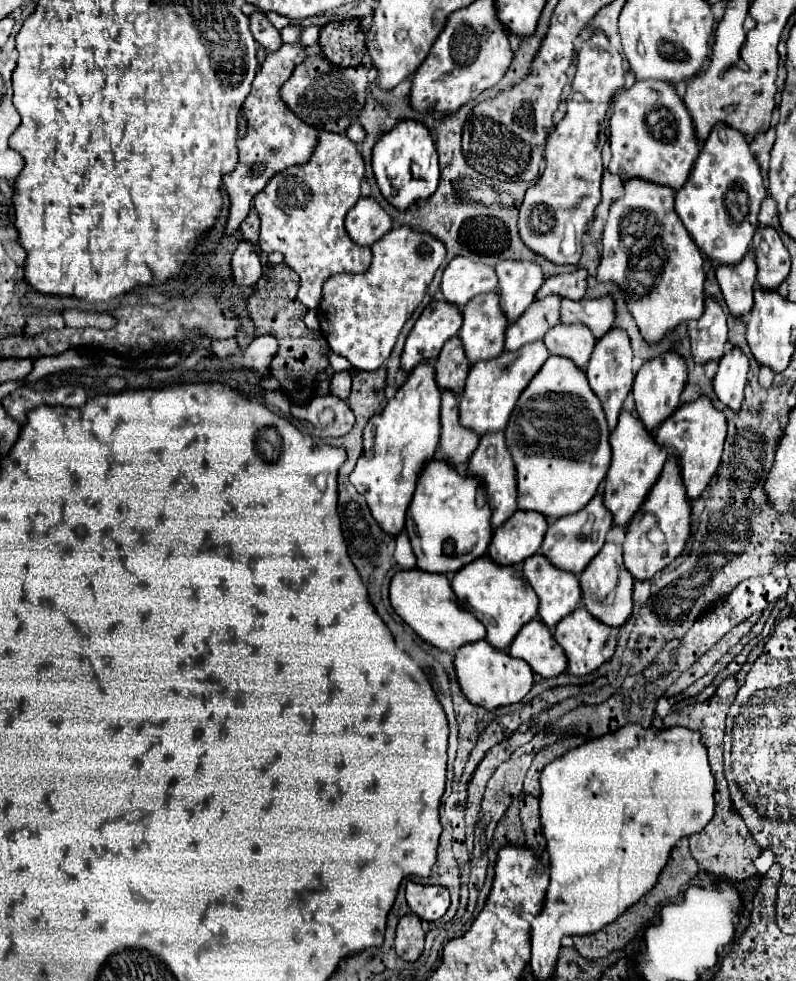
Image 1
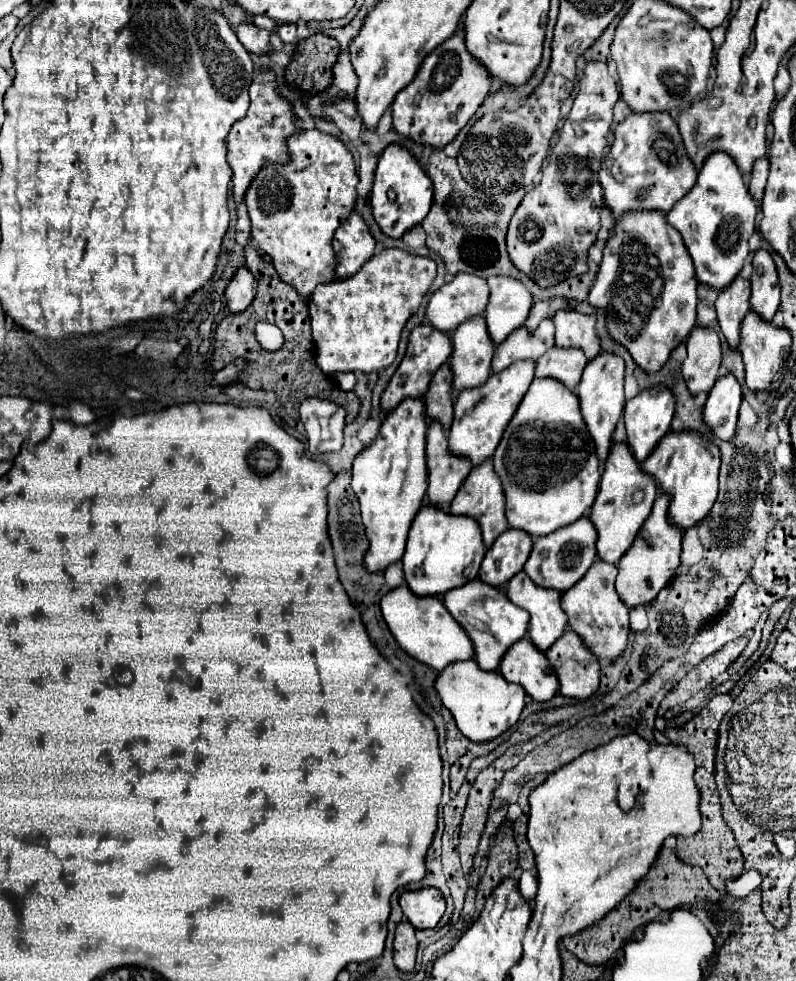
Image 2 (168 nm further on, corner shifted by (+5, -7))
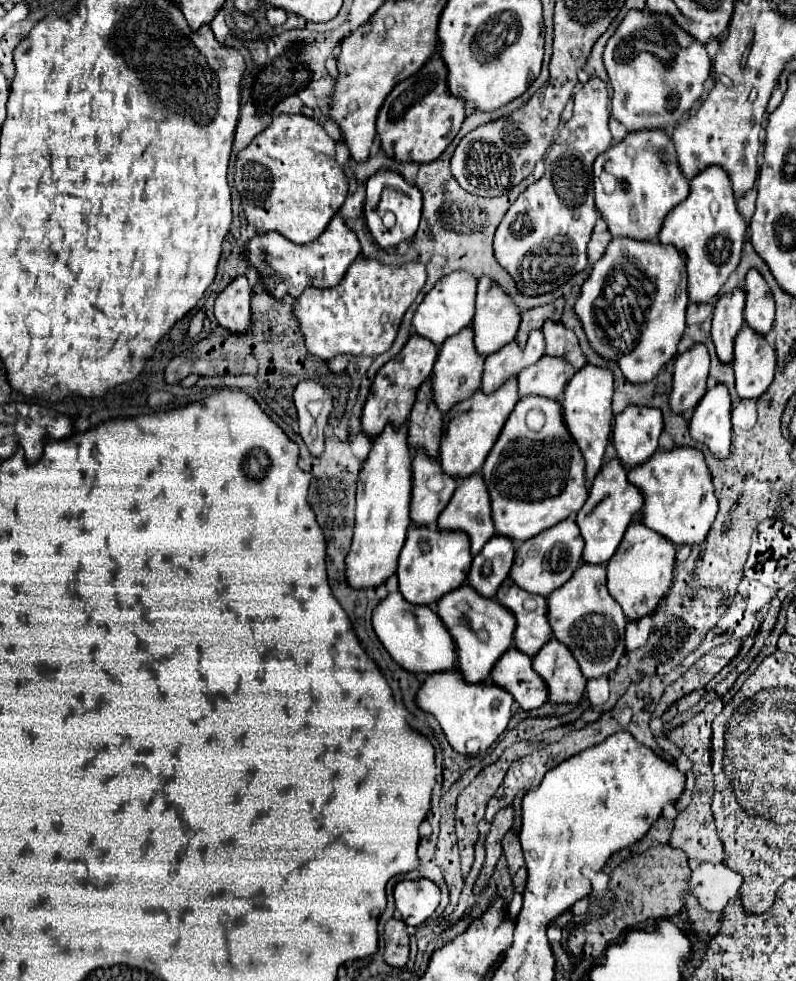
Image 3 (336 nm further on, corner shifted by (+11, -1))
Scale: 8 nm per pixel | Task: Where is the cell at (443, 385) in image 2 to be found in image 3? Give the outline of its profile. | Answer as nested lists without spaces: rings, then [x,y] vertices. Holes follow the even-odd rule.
[[[425,380],[417,390],[417,400],[413,404],[409,422],[407,422],[407,440],[413,450],[423,448],[429,458],[439,454],[439,436],[441,436],[443,414],[437,410],[431,392],[431,380]]]

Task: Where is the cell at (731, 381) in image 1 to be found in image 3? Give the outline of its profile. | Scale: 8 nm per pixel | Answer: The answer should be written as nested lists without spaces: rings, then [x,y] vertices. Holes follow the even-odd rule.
[[[723,384],[713,386],[697,404],[689,422],[691,438],[707,444],[719,460],[729,456],[731,446],[731,398]]]

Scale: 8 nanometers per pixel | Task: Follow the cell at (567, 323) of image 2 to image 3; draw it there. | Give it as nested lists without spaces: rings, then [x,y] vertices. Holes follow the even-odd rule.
[[[545,322],[543,334],[547,344],[545,354],[565,358],[575,368],[575,372],[587,364],[585,356],[581,354],[581,348],[577,346],[577,336],[571,330],[565,330],[565,326],[555,322]]]

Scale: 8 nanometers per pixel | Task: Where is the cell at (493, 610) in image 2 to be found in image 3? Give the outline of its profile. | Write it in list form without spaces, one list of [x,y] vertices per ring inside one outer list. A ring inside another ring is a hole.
[[[461,586],[461,590],[453,590],[453,594],[445,594],[445,598],[441,598],[441,602],[437,602],[437,614],[455,642],[455,650],[457,650],[455,668],[463,674],[463,680],[469,684],[485,682],[489,678],[489,672],[495,666],[495,662],[513,644],[511,614],[503,606],[497,606],[493,600],[473,594],[473,590],[469,590],[469,586]],[[461,602],[467,604],[467,612],[461,612]],[[479,630],[487,630],[487,634],[489,634],[487,642],[477,638]]]

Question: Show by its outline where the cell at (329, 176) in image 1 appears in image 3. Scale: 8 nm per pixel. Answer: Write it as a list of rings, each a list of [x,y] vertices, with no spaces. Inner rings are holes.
[[[277,114],[271,118],[271,124],[237,154],[235,188],[241,196],[245,216],[249,224],[257,228],[257,234],[275,230],[295,244],[307,244],[313,242],[337,214],[347,198],[349,184],[341,166],[335,162],[335,142],[329,138],[321,124],[303,114]]]

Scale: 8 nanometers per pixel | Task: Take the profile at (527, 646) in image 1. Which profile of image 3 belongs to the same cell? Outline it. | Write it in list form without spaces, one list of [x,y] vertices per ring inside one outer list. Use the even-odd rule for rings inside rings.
[[[509,648],[493,666],[491,682],[507,690],[525,712],[535,710],[547,702],[545,682],[541,682],[537,674],[533,674],[531,658],[517,654],[513,648]]]

